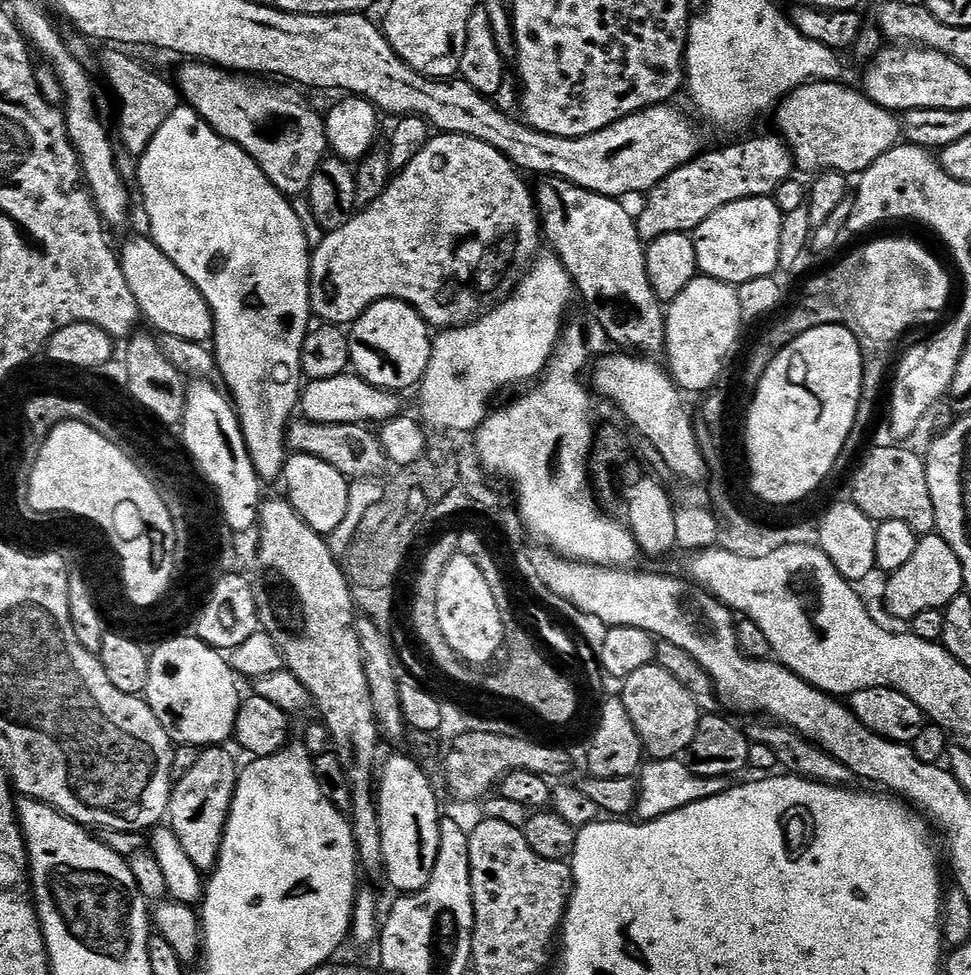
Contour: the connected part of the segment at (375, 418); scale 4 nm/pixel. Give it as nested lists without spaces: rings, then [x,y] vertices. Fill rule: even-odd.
[[[345,374],[334,378],[308,380],[303,385],[298,405],[303,419],[316,424],[363,424],[379,426],[385,420],[401,415],[400,400],[395,391],[376,388],[355,374]],[[304,411],[304,412],[303,412]]]

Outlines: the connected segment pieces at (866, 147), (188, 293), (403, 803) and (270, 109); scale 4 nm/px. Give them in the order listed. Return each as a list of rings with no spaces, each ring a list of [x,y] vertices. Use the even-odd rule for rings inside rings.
[[[818,80],[810,84],[803,84],[789,92],[774,109],[776,115],[775,131],[783,140],[792,158],[795,167],[804,172],[821,174],[826,171],[841,172],[845,174],[859,174],[874,163],[882,154],[886,154],[902,140],[902,120],[897,113],[888,108],[878,106],[863,91],[855,92],[847,88],[844,82],[833,82],[830,80]]]
[[[153,240],[130,241],[124,252],[122,248],[120,265],[130,282],[130,290],[134,294],[134,302],[138,302],[141,317],[149,320],[161,337],[173,336],[195,344],[211,341],[212,310],[206,298],[202,298],[198,286],[194,286],[194,282],[190,282],[190,278],[186,278],[186,274],[182,274],[182,270],[178,270],[178,266],[174,266],[166,254],[162,254]]]
[[[411,755],[392,756],[383,761],[378,772],[378,807],[380,810],[380,829],[382,830],[382,854],[386,880],[397,889],[397,893],[417,892],[430,882],[430,874],[434,874],[434,862],[438,862],[438,842],[440,841],[440,804],[436,801],[437,789],[432,781],[419,768],[419,764]]]
[[[207,62],[181,64],[184,65],[174,76],[174,83],[183,103],[193,108],[222,138],[246,150],[279,192],[289,198],[303,197],[329,151],[324,116],[308,105],[305,93],[296,86],[279,88],[276,82],[247,84],[243,75]]]

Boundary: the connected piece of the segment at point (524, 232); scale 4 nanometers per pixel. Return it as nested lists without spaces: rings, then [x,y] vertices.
[[[436,134],[429,139],[428,144],[418,154],[414,154],[412,161],[406,167],[399,169],[388,181],[385,192],[374,202],[361,207],[351,215],[344,226],[327,233],[324,241],[314,248],[311,253],[312,269],[310,270],[310,298],[312,299],[312,315],[323,323],[337,326],[348,326],[359,318],[364,311],[379,300],[401,300],[408,304],[423,318],[424,323],[436,330],[458,328],[461,324],[470,324],[485,310],[495,308],[503,300],[515,293],[520,280],[526,275],[533,261],[541,251],[542,225],[540,214],[536,210],[536,197],[533,189],[528,188],[517,168],[510,163],[494,146],[486,142],[478,142],[478,138],[469,136],[449,136]]]

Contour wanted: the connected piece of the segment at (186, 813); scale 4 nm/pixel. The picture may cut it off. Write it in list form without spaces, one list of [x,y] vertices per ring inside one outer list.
[[[221,745],[205,747],[190,772],[175,783],[168,803],[169,827],[177,835],[182,850],[204,874],[211,873],[220,857],[220,844],[239,780],[239,763],[228,750]]]

